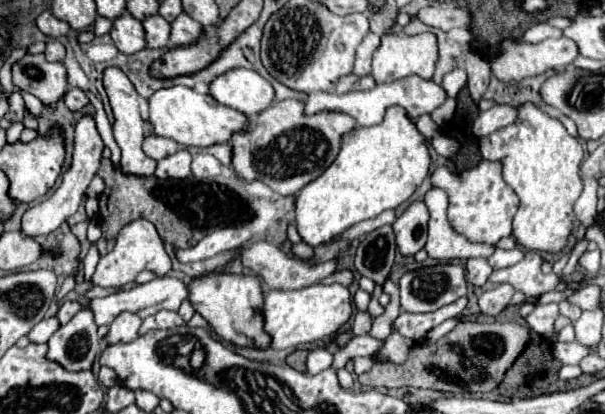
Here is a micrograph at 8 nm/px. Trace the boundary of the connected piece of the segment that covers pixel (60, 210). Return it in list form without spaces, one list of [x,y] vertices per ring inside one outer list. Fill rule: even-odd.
[[[83,116],[79,122],[77,122],[77,128],[75,128],[75,150],[73,150],[73,162],[71,162],[71,168],[63,174],[63,182],[61,186],[41,204],[29,208],[23,216],[23,234],[25,236],[41,236],[41,234],[49,234],[53,230],[57,230],[63,220],[67,220],[71,214],[77,212],[79,208],[79,202],[83,200],[83,194],[91,182],[91,178],[97,174],[99,170],[99,162],[101,162],[101,154],[103,154],[103,140],[97,132],[97,126],[95,126],[95,118],[93,116]]]

